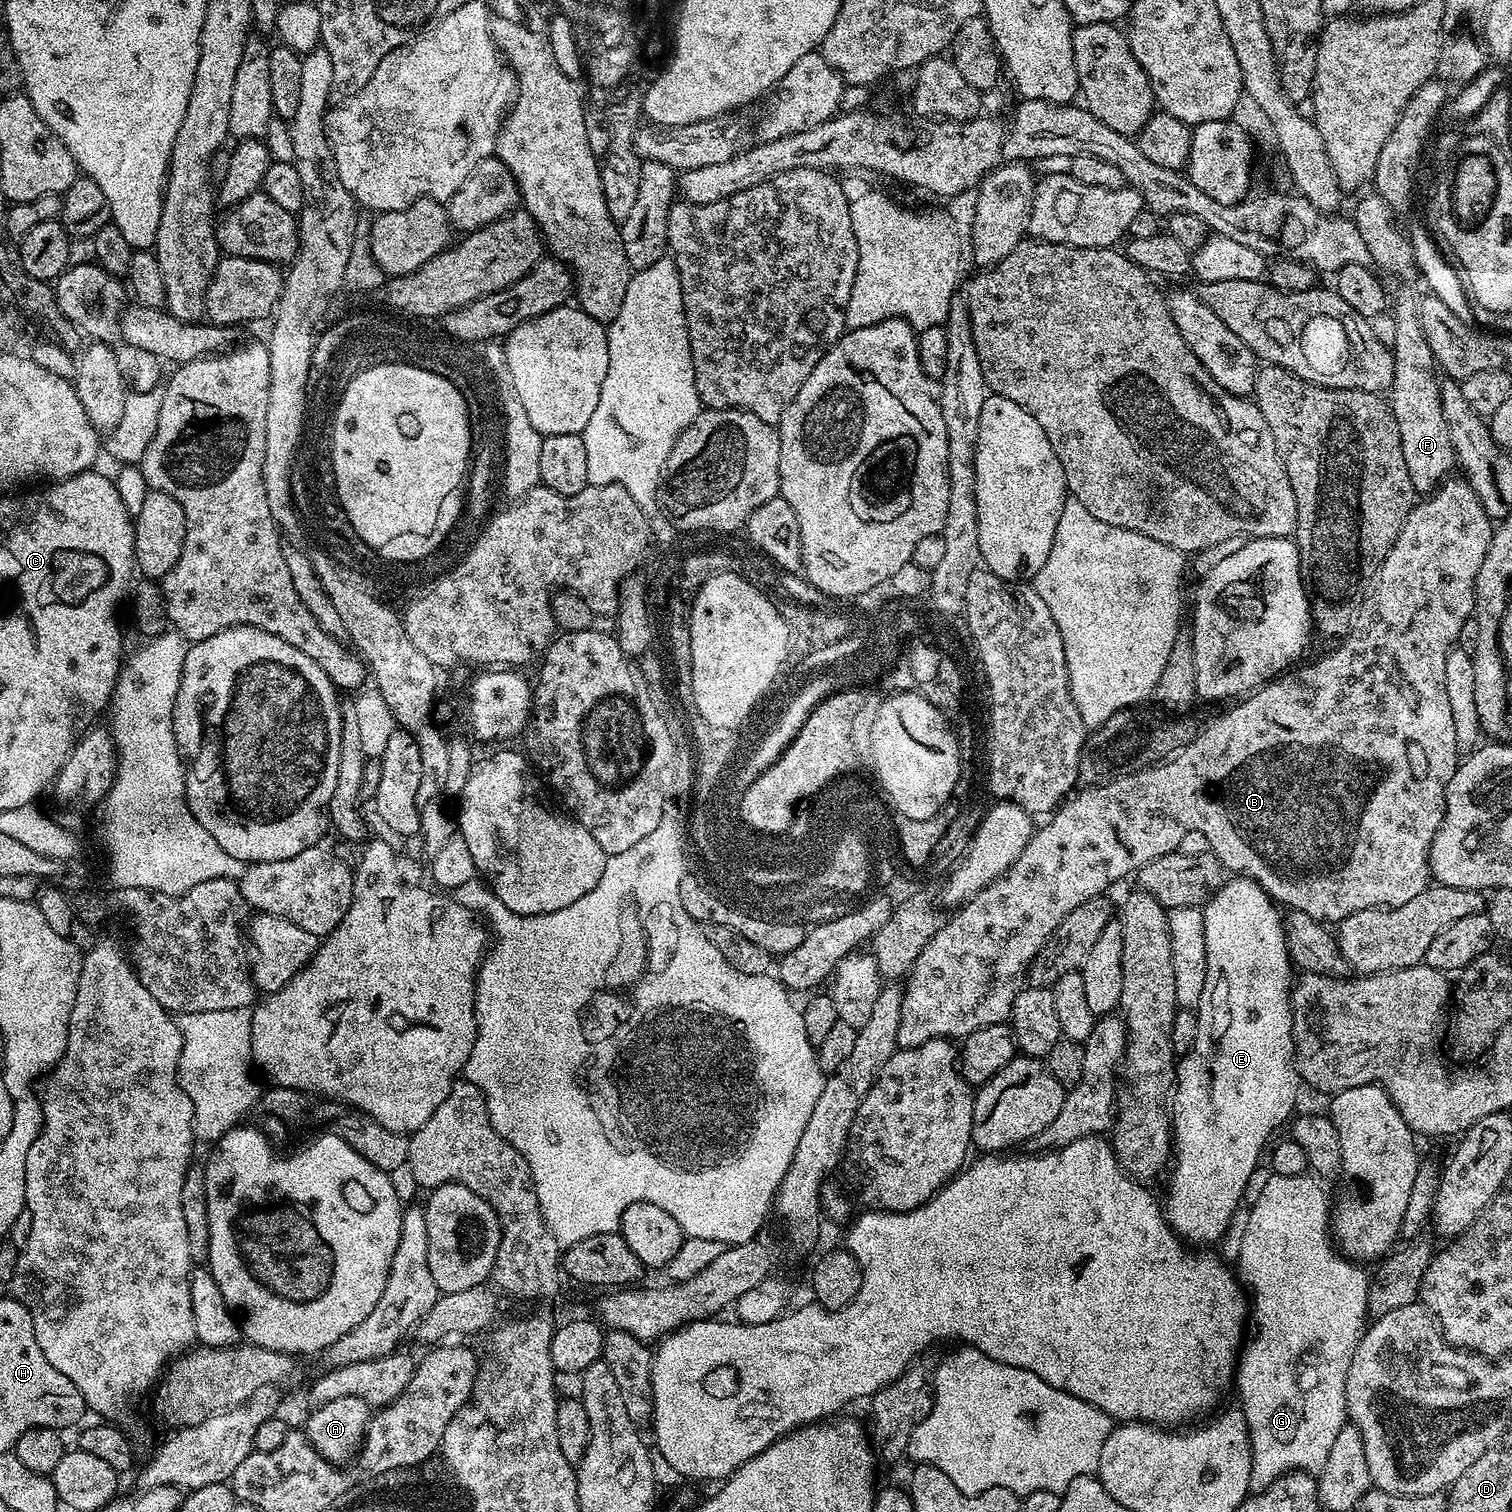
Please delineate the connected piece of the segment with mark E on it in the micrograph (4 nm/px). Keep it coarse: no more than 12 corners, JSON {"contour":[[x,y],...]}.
{"contour":[[1228,878],[1164,1219],[1212,1246],[1302,1089],[1286,920]]}

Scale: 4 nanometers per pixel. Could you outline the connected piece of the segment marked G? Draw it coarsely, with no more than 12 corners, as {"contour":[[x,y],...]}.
{"contour":[[1315,1175],[1240,1236],[1250,1489],[1316,1474],[1349,1419],[1369,1273]]}

